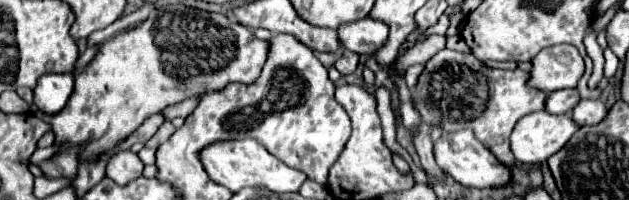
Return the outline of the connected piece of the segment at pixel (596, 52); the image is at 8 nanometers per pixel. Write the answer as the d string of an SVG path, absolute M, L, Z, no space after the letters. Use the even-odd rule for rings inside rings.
M590 30L586 34L584 44L586 44L586 52L592 56L592 62L594 62L594 72L592 72L592 78L590 78L588 86L596 88L598 82L602 80L602 76L604 76L604 56L602 56L602 48L600 48L600 44L596 40L596 32L594 30Z

